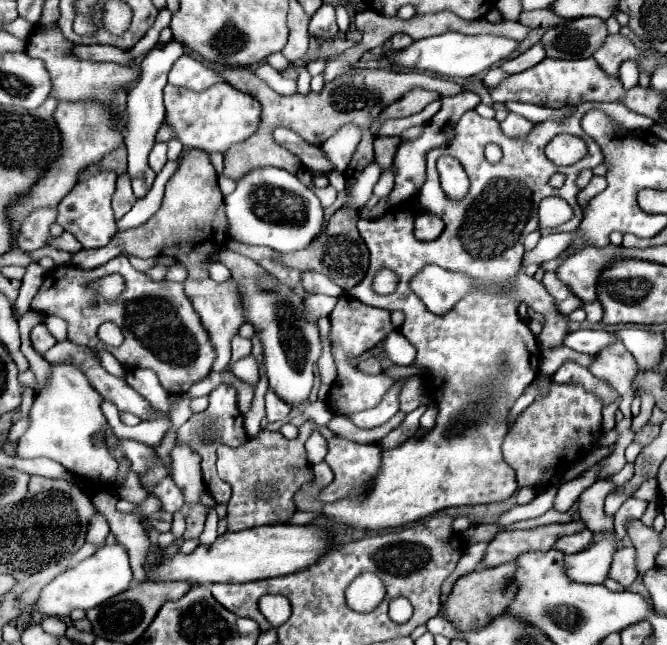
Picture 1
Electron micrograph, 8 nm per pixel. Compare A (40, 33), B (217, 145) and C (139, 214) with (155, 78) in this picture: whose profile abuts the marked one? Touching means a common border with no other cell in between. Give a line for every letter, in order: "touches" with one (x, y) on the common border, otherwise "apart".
A: touches (126, 93)
B: touches (164, 112)
C: touches (151, 187)

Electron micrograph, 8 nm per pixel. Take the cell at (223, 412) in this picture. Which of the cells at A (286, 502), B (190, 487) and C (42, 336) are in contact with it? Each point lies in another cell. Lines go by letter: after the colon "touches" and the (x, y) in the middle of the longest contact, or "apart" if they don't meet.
A: touches (216, 465)
B: touches (197, 455)
C: apart

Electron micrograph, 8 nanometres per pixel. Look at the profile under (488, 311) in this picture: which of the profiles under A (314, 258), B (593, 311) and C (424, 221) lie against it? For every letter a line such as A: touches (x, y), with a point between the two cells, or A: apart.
A: touches (368, 256)
B: apart
C: touches (429, 213)

